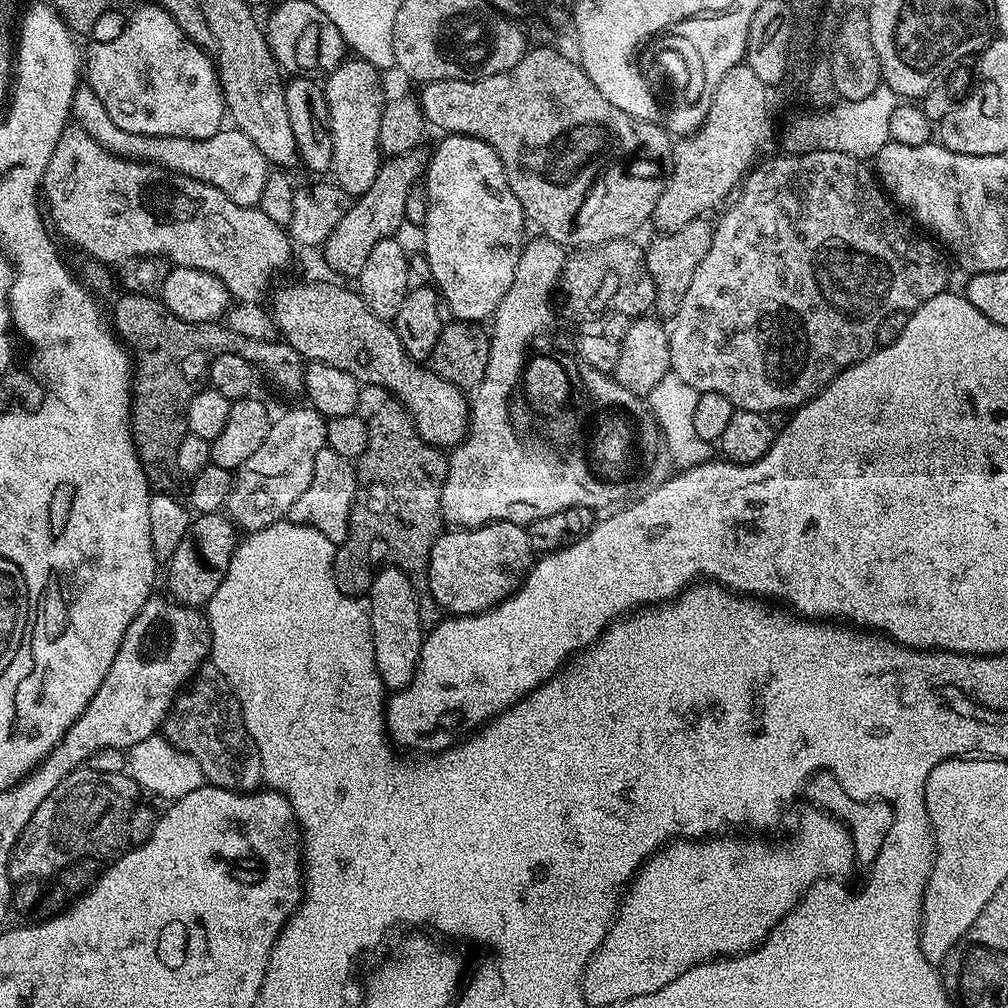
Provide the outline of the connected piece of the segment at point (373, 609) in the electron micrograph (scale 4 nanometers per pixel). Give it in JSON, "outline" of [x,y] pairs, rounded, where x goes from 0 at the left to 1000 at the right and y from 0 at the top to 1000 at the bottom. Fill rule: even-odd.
{"outline":[[[379,563],[373,568],[368,583],[363,588],[363,598],[366,602],[365,612],[369,622],[371,637],[371,657],[377,670],[377,676],[382,684],[396,685],[401,683],[411,673],[413,662],[417,656],[417,643],[421,640],[422,624],[417,624],[417,599],[409,575],[399,565],[394,563]]]}

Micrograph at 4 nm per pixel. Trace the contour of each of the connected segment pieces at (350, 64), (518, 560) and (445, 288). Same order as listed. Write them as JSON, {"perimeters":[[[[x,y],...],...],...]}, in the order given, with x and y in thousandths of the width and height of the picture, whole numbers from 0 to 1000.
{"perimeters":[[[[343,58],[331,68],[324,72],[320,80],[321,96],[325,106],[325,124],[329,130],[329,170],[331,181],[340,190],[352,196],[358,194],[363,188],[367,188],[367,181],[375,173],[379,162],[379,152],[376,145],[376,118],[383,102],[381,95],[381,83],[377,80],[378,68],[372,67],[367,62],[356,58]]],[[[495,516],[473,524],[448,522],[438,527],[427,546],[425,585],[428,594],[433,594],[441,603],[441,608],[463,611],[478,607],[496,598],[499,592],[507,591],[529,559],[528,539],[519,520]]],[[[444,133],[439,138],[440,140],[430,149],[429,155],[427,151],[427,154],[424,156],[423,174],[419,179],[420,186],[425,191],[425,207],[423,208],[423,216],[419,223],[419,229],[421,229],[421,254],[425,257],[425,270],[429,273],[430,278],[428,278],[428,281],[435,287],[438,298],[445,302],[445,308],[448,310],[449,314],[456,319],[483,318],[488,311],[492,309],[494,300],[498,300],[502,288],[506,288],[506,280],[510,280],[510,264],[514,264],[514,256],[516,255],[518,245],[516,233],[520,230],[520,222],[522,223],[520,206],[514,200],[510,188],[504,184],[504,178],[500,172],[496,154],[492,152],[491,147],[469,135]]]]}

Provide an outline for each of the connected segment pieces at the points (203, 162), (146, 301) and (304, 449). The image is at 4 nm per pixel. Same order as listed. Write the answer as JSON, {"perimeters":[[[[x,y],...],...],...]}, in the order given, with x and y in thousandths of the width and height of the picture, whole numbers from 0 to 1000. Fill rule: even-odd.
{"perimeters":[[[[86,85],[76,87],[73,93],[70,118],[81,129],[85,129],[89,137],[93,137],[101,146],[117,155],[159,163],[170,171],[180,171],[183,175],[211,183],[220,188],[220,192],[224,192],[224,196],[228,196],[228,200],[236,204],[253,206],[257,203],[260,185],[264,185],[268,164],[260,149],[256,149],[256,145],[252,145],[252,141],[248,141],[248,137],[236,129],[219,129],[203,139],[129,133],[112,121],[109,113],[105,113],[105,105],[101,105],[97,93],[93,93],[93,89]]],[[[123,290],[120,293],[113,302],[111,323],[128,341],[131,350],[131,438],[148,483],[157,488],[169,488],[180,475],[175,462],[176,444],[187,429],[187,401],[203,384],[211,355],[232,349],[242,354],[242,343],[254,335],[228,327],[219,318],[185,319],[170,312],[162,299],[148,291]]],[[[290,405],[271,416],[266,423],[264,436],[230,473],[230,485],[226,491],[224,511],[235,525],[243,529],[255,528],[272,518],[283,515],[289,509],[292,498],[308,482],[312,470],[312,454],[315,446],[323,443],[323,417],[313,405]]]]}

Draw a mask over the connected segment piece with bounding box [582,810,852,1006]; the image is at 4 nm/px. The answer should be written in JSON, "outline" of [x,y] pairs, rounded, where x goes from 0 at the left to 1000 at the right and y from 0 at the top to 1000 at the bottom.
{"outline":[[[820,805],[798,806],[794,810],[794,818],[790,826],[783,831],[782,837],[745,837],[742,833],[714,833],[718,831],[699,831],[688,833],[686,831],[672,831],[656,840],[655,844],[644,849],[635,858],[635,864],[627,870],[617,889],[611,912],[607,915],[607,921],[603,930],[597,935],[597,938],[587,948],[587,953],[579,963],[578,977],[580,989],[588,990],[595,996],[607,996],[614,998],[629,988],[644,988],[657,978],[669,974],[677,966],[681,966],[689,956],[709,953],[711,950],[733,948],[736,944],[744,944],[747,940],[754,939],[762,928],[772,919],[774,914],[781,910],[782,906],[794,896],[799,885],[803,884],[811,875],[818,871],[833,871],[829,869],[841,869],[845,865],[845,857],[841,853],[829,853],[829,816],[830,811]]]}

